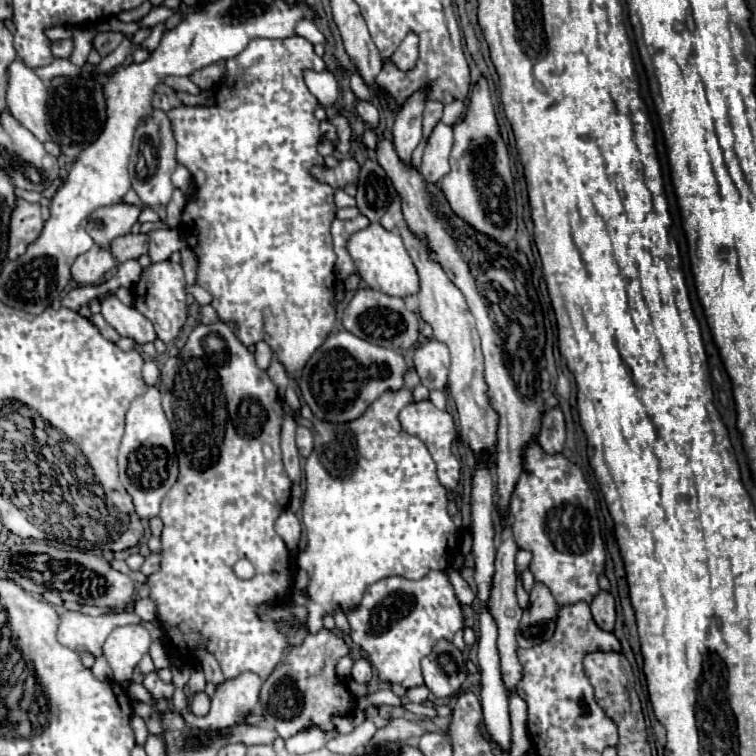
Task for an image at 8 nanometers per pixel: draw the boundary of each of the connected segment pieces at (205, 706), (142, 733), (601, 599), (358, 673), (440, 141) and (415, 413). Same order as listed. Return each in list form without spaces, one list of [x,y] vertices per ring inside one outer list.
[[[199,691],[193,695],[193,701],[191,701],[191,711],[197,715],[197,717],[205,717],[209,713],[209,707],[211,707],[211,697],[205,693],[205,691]]]
[[[131,715],[129,725],[131,725],[133,733],[135,733],[135,741],[137,741],[137,745],[143,745],[143,743],[145,743],[145,739],[147,739],[147,735],[149,735],[145,721],[143,721],[139,715]]]
[[[599,591],[591,603],[591,613],[593,613],[595,623],[603,631],[613,631],[613,627],[615,627],[615,599],[611,593]]]
[[[357,659],[355,665],[353,665],[353,671],[351,671],[351,677],[355,683],[369,683],[371,679],[371,663],[367,659]]]
[[[439,121],[429,137],[429,143],[423,153],[423,163],[419,167],[427,183],[439,183],[449,173],[451,147],[453,147],[453,129]]]
[[[425,399],[425,401],[413,401],[407,407],[403,407],[401,413],[399,413],[399,423],[401,423],[405,433],[415,435],[425,443],[425,447],[429,449],[431,457],[437,463],[437,475],[439,475],[441,485],[447,487],[447,489],[455,489],[457,483],[459,483],[461,465],[459,465],[459,459],[453,455],[453,449],[451,449],[453,441],[457,439],[457,429],[455,429],[453,417],[447,411],[437,409],[429,399]]]

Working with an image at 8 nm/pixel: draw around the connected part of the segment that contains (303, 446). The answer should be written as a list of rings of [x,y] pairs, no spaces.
[[[297,427],[297,449],[303,457],[309,457],[313,451],[313,433],[307,427]]]

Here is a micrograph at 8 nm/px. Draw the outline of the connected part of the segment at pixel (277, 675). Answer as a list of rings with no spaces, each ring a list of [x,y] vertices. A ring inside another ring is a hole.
[[[323,629],[317,635],[307,635],[301,647],[293,647],[289,657],[267,677],[267,681],[263,683],[263,689],[261,689],[261,709],[263,709],[261,713],[265,715],[267,725],[277,729],[277,733],[283,739],[289,739],[297,731],[307,729],[311,725],[317,725],[321,729],[333,729],[331,719],[335,715],[347,715],[349,709],[355,705],[347,685],[335,675],[335,663],[343,655],[349,655],[349,653],[351,653],[351,649],[345,643],[345,639],[339,633],[333,633],[333,631],[327,631],[327,629]]]

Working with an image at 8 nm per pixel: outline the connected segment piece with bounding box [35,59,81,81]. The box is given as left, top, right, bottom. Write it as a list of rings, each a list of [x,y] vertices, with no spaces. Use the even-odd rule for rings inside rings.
[[[55,59],[53,63],[45,65],[45,67],[37,67],[35,73],[43,79],[43,81],[49,81],[57,75],[67,75],[67,77],[73,77],[73,75],[79,75],[79,67],[75,67],[69,59]]]

